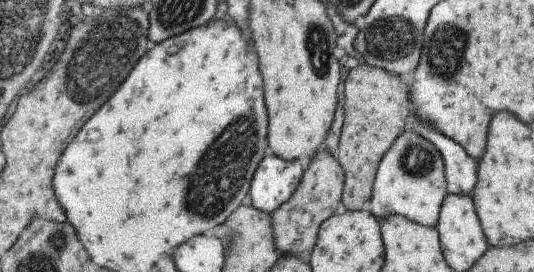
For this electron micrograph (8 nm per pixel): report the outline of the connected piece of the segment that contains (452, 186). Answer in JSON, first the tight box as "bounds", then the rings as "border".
{"bounds":[405,110,476,196],"border":[[[410,110],[405,128],[421,136],[423,140],[427,140],[437,152],[440,152],[444,166],[446,192],[470,196],[476,180],[476,160],[471,160],[463,152],[463,148],[451,142],[449,137],[437,132],[433,124],[425,124],[417,120],[417,116],[413,116],[413,110]]]}

